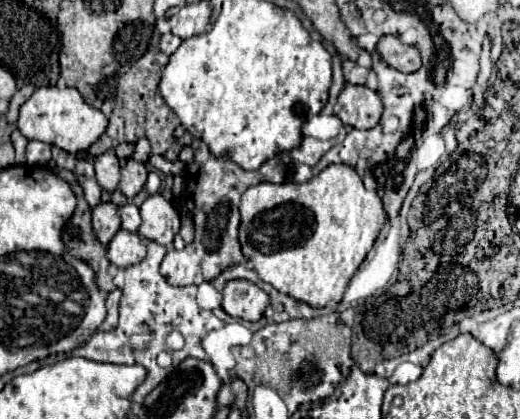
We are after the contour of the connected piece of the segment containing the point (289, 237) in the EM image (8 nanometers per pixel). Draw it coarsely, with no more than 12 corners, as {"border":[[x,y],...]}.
{"border":[[353,167],[241,197],[259,279],[339,303],[387,215]]}

